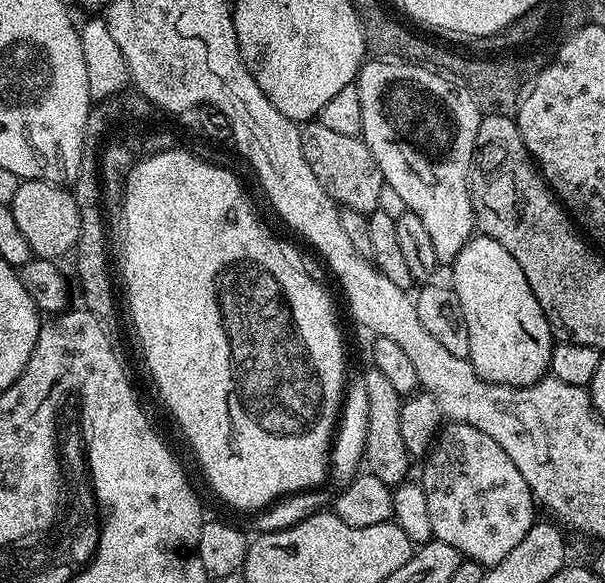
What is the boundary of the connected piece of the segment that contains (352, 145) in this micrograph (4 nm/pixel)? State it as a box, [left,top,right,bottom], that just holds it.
[301,120,385,215]

